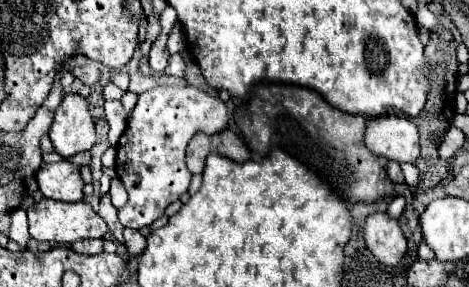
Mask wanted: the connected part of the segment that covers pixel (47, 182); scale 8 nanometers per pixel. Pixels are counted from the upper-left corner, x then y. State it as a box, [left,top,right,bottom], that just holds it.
[36,160,84,202]

